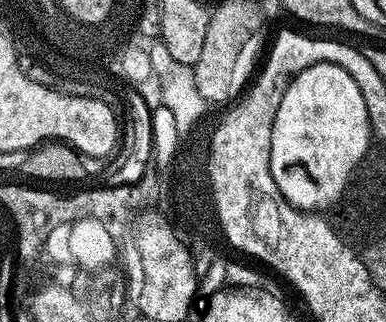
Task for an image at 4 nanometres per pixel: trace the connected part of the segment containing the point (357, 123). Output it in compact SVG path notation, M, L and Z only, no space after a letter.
M315 64L290 82L286 94L282 94L282 106L274 118L274 130L270 138L270 174L278 182L278 190L297 210L315 213L331 209L344 195L349 180L370 147L370 133L366 105L357 83L346 70L337 64Z

